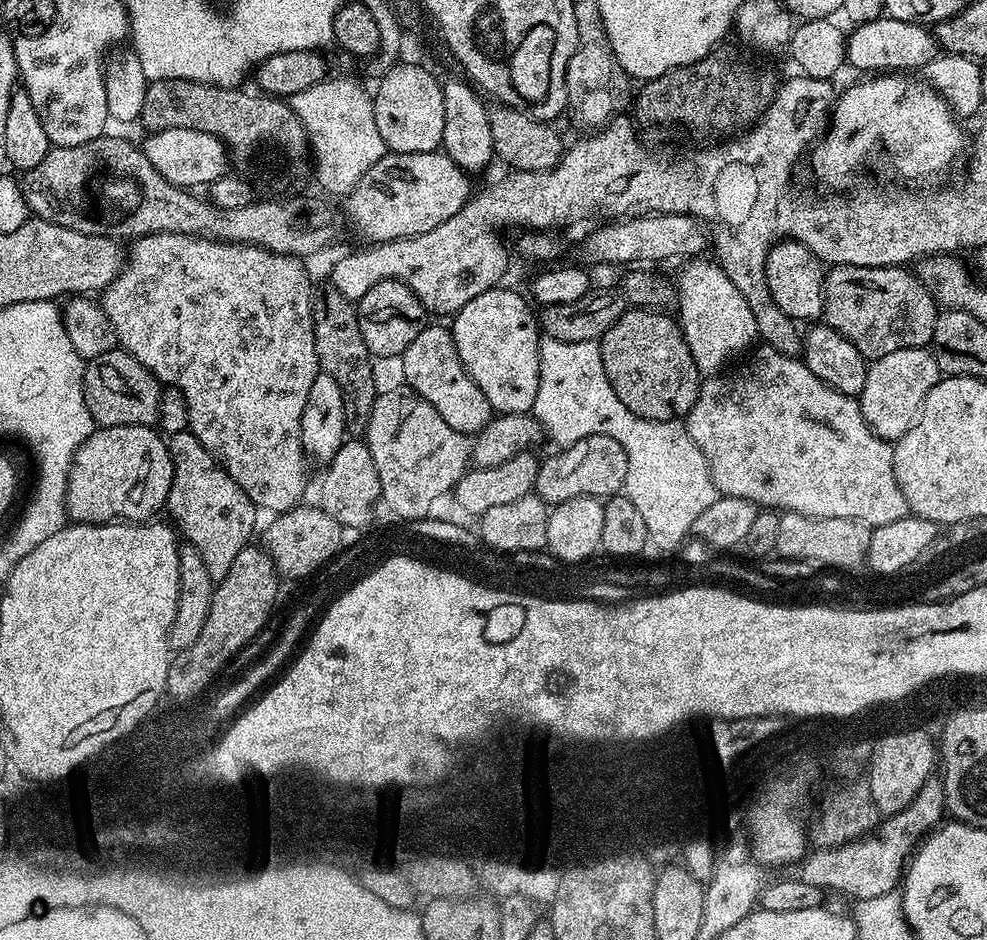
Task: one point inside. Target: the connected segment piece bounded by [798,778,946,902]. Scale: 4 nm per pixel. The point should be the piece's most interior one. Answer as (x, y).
(874, 865)

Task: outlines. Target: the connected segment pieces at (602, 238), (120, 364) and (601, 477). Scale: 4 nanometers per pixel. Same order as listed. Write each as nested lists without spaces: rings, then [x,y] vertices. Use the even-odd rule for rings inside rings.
[[[677,212],[645,214],[604,223],[608,224],[594,229],[584,240],[584,252],[592,264],[640,266],[643,260],[672,260],[675,256],[696,258],[706,248],[706,232],[700,221],[679,216]]]
[[[119,346],[110,350],[110,354],[102,354],[102,358],[85,363],[84,397],[93,425],[102,428],[135,424],[155,425],[160,415],[161,395],[162,385],[156,375],[146,366],[142,366],[138,358],[134,358]]]
[[[582,438],[569,448],[553,453],[553,456],[540,460],[540,469],[536,475],[534,492],[545,504],[555,506],[579,496],[607,498],[617,495],[623,489],[626,482],[626,450],[622,450],[622,445],[614,442],[614,438]]]

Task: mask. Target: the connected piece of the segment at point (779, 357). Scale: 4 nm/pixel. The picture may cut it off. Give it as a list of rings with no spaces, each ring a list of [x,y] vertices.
[[[760,346],[760,349],[745,364],[738,365],[733,372],[728,371],[724,370],[719,374],[709,375],[701,383],[700,392],[696,395],[696,401],[693,402],[692,409],[689,410],[686,417],[688,434],[706,458],[712,480],[716,484],[717,493],[748,499],[764,510],[783,510],[784,512],[797,512],[803,516],[815,516],[820,522],[861,520],[862,523],[868,524],[869,529],[886,526],[886,522],[898,522],[898,518],[909,515],[910,509],[906,498],[894,478],[894,470],[892,469],[893,445],[872,431],[871,426],[863,416],[857,397],[842,394],[826,382],[822,382],[814,374],[810,374],[803,359],[787,356],[767,346]]]

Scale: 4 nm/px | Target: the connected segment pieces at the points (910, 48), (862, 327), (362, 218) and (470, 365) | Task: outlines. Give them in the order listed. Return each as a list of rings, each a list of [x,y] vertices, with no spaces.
[[[890,15],[878,17],[874,22],[857,24],[847,33],[848,54],[846,57],[849,65],[853,64],[862,74],[912,74],[915,70],[924,69],[928,63],[938,55],[938,45],[936,37],[925,25],[918,24],[916,21],[902,22],[898,18]]]
[[[838,264],[825,271],[823,319],[831,328],[838,330],[842,338],[854,342],[854,346],[858,346],[858,354],[862,354],[869,362],[903,348],[928,348],[932,342],[937,315],[938,305],[932,299],[932,293],[920,282],[920,277],[907,267],[875,268]]]
[[[447,151],[423,152],[422,154],[402,154],[401,152],[388,152],[380,161],[374,162],[356,185],[348,192],[348,216],[356,227],[358,235],[368,244],[381,244],[398,238],[406,238],[414,234],[422,234],[426,230],[434,230],[446,218],[454,218],[458,210],[473,195],[474,187],[470,181],[469,173],[462,171]]]
[[[497,286],[486,290],[486,294],[478,294],[478,298],[470,298],[455,313],[450,331],[462,366],[474,378],[478,390],[486,394],[490,406],[500,414],[531,413],[534,398],[538,398],[542,333],[537,317],[528,309],[529,301],[504,287]]]

